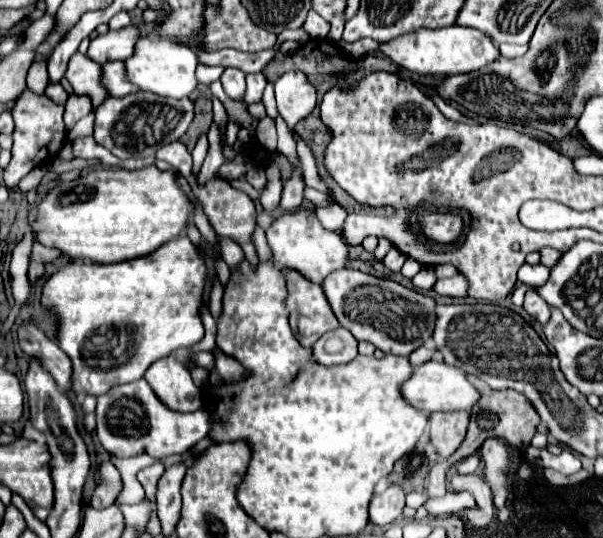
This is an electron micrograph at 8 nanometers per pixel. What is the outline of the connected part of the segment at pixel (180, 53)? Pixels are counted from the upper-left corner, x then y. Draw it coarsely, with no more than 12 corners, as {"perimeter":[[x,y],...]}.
{"perimeter":[[143,37],[125,79],[171,99],[197,85],[197,55],[173,41]]}

